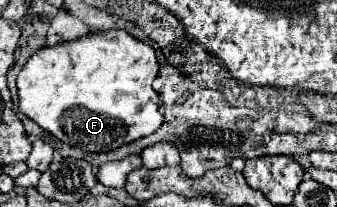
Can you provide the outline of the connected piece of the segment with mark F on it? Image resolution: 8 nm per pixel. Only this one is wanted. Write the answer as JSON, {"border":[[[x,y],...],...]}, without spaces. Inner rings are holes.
{"border":[[[90,31],[80,39],[42,47],[28,59],[18,73],[20,111],[72,147],[88,153],[112,151],[162,125],[158,93],[152,89],[158,67],[156,51],[128,31]]]}

